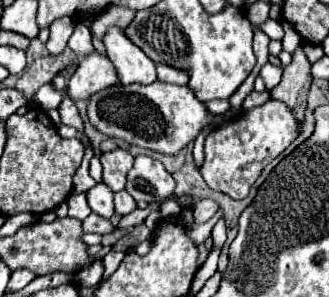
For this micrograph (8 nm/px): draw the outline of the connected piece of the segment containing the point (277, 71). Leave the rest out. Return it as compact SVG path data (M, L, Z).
M265 63L265 65L261 67L261 73L259 73L259 75L263 77L267 89L271 89L273 85L277 85L277 83L281 81L283 69L281 69L281 67L275 67L275 65L271 65L271 63Z

